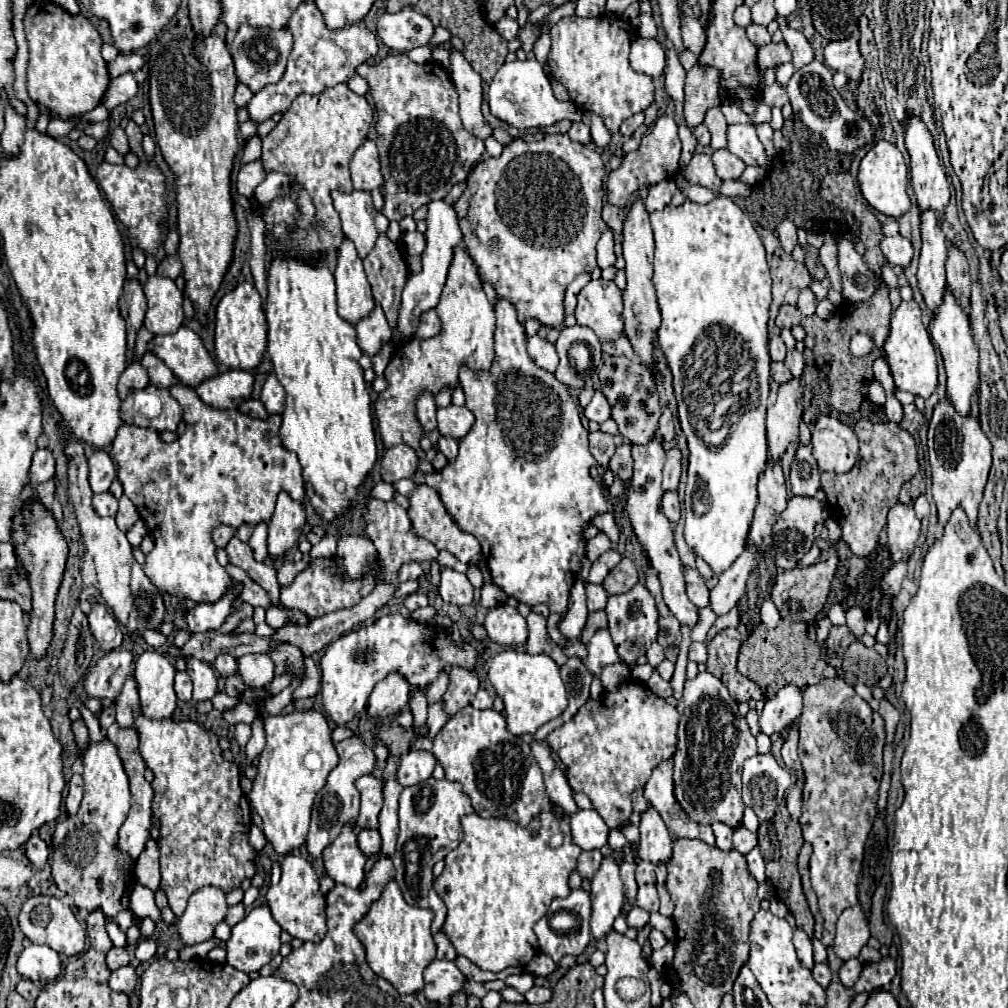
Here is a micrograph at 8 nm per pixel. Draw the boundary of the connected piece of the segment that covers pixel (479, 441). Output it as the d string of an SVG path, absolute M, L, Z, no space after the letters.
M498 300L496 318L496 358L492 368L478 374L466 366L460 368L466 408L476 416L476 424L472 432L460 440L460 452L452 464L444 470L434 470L432 474L416 472L414 482L426 482L436 488L458 526L480 540L482 554L498 588L528 606L542 602L550 608L548 634L564 646L568 640L560 636L558 622L560 616L564 616L568 592L580 570L580 560L586 556L582 530L596 514L612 512L612 504L604 498L602 484L598 484L588 472L596 460L588 450L588 430L580 422L576 402L572 400L568 388L564 388L554 374L538 368L526 354L524 326L518 322L516 310L508 304L508 300Z

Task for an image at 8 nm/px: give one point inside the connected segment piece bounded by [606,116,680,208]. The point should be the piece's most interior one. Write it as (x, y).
(657, 158)

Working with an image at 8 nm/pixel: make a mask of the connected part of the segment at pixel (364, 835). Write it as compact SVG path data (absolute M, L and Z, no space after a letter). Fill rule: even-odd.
M360 830L358 832L358 844L366 856L378 854L382 848L382 840L380 840L378 830Z

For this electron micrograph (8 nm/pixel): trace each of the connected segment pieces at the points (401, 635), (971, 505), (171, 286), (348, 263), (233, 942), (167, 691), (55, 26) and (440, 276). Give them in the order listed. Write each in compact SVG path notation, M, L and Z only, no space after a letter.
M386 614L376 618L374 622L362 624L350 634L342 634L338 640L328 644L320 668L320 694L324 700L326 716L338 724L348 724L358 712L366 708L368 696L376 682L384 680L390 672L398 672L410 684L410 696L414 692L428 692L430 684L438 678L440 672L450 674L454 666L464 670L474 670L478 662L478 648L472 640L462 640L458 646L446 628L420 624L402 614Z
M942 400L934 408L934 416L928 424L928 452L932 464L932 494L938 508L938 524L944 526L956 508L962 508L970 526L976 526L976 514L982 500L982 490L988 480L992 464L992 446L984 436L980 422L974 416L960 416L948 400Z
M150 276L144 284L144 296L148 302L144 326L152 334L172 334L184 322L182 292L174 280L162 276Z
M344 238L336 250L334 278L338 290L338 312L344 320L356 324L360 316L368 316L374 298L362 268L362 260L348 238Z
M264 904L264 906L256 906L252 908L244 920L240 920L234 928L232 928L232 936L230 940L226 942L226 952L228 952L228 958L226 962L232 964L234 968L242 970L242 972L256 972L260 970L264 964L268 964L280 950L280 924L272 918L272 912L270 908Z
M146 650L134 664L134 678L140 690L142 714L152 720L172 718L176 710L174 666L156 650Z
M34 2L24 18L30 46L28 94L60 118L80 116L94 110L110 84L106 62L100 54L102 38L88 18L72 16L54 2Z
M436 200L436 202L428 204L426 222L428 222L428 230L426 230L426 248L422 252L422 272L412 274L402 292L402 306L400 306L400 314L398 314L400 342L408 342L412 338L412 332L416 330L416 316L420 316L420 312L426 312L428 308L436 308L440 292L444 288L448 266L452 262L454 248L462 242L462 232L460 232L458 220L456 220L456 212L444 200Z

